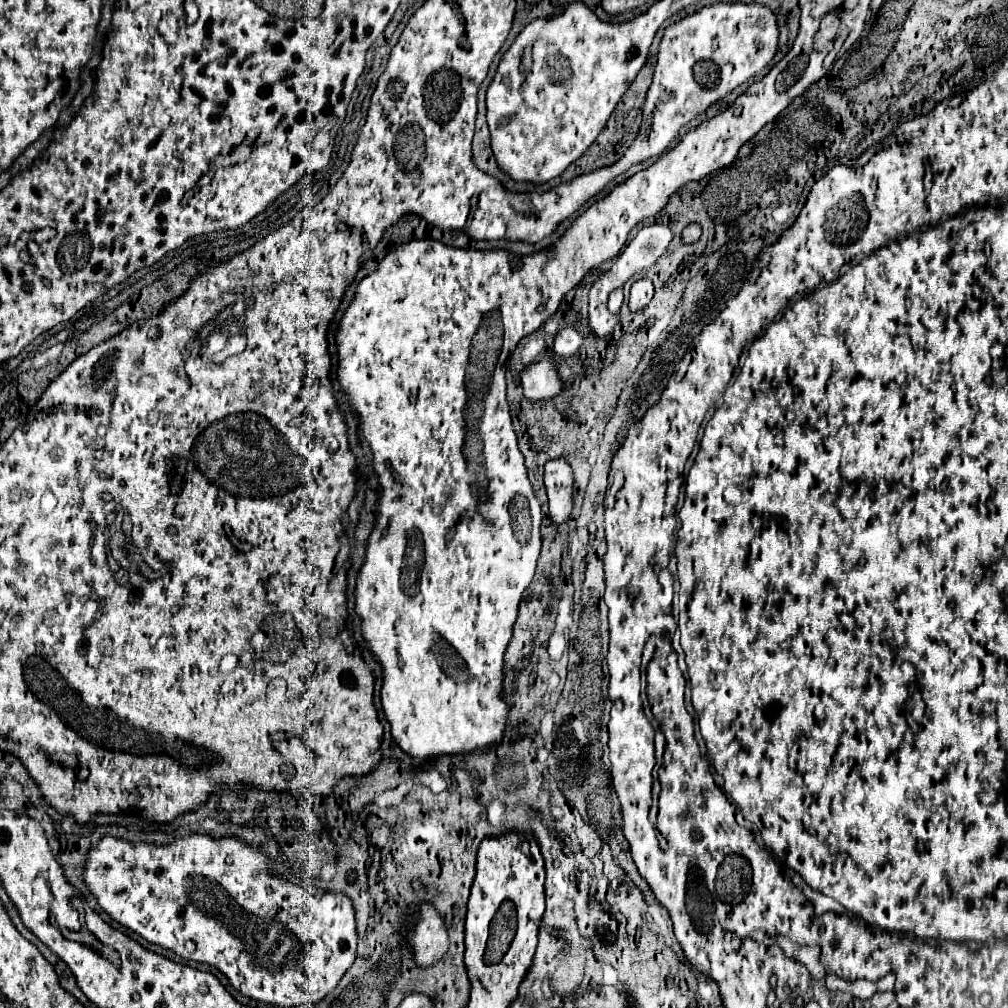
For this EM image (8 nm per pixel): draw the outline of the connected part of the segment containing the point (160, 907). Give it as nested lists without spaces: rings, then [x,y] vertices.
[[[190,835],[190,837],[174,841],[172,845],[160,847],[160,845],[146,845],[146,843],[132,845],[132,843],[116,839],[116,837],[104,837],[96,845],[96,849],[92,849],[92,855],[88,855],[88,861],[86,861],[86,867],[84,867],[84,879],[90,887],[90,891],[96,895],[98,905],[113,920],[126,925],[128,929],[132,929],[134,933],[138,933],[146,941],[162,945],[164,949],[170,949],[184,959],[214,965],[216,969],[220,969],[230,979],[230,985],[236,991],[240,991],[242,995],[256,999],[256,1001],[264,1001],[264,1003],[280,1005],[280,1007],[296,1007],[296,1005],[306,1005],[306,1003],[318,1003],[324,995],[328,995],[338,985],[338,981],[344,977],[344,973],[350,969],[350,965],[356,959],[356,939],[358,937],[356,937],[356,919],[354,919],[352,901],[342,893],[328,893],[328,891],[322,889],[305,889],[310,892],[306,893],[304,887],[286,883],[280,877],[270,875],[266,857],[258,849],[252,849],[250,845],[246,845],[238,839],[212,839],[212,837],[206,837],[206,835]]]

